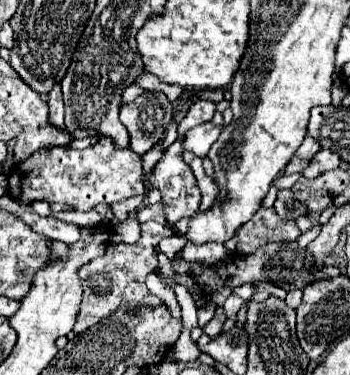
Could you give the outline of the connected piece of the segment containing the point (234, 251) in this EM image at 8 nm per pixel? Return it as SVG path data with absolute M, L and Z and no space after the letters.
M260 206L252 220L242 224L240 232L224 246L230 256L248 256L268 242L294 242L298 236L300 228L294 220L284 220L282 216L276 216L274 208Z

